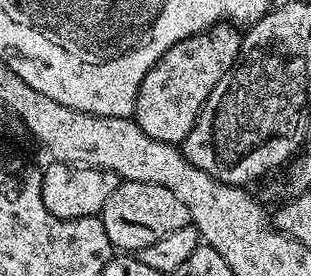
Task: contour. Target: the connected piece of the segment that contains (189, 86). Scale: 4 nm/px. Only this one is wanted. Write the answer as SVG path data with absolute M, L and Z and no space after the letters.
M224 21L167 48L165 55L150 68L147 76L143 76L143 84L139 84L133 121L147 132L147 136L151 136L151 140L174 144L184 142L191 128L195 128L195 120L215 84L219 84L235 64L242 37L242 31L236 25Z

